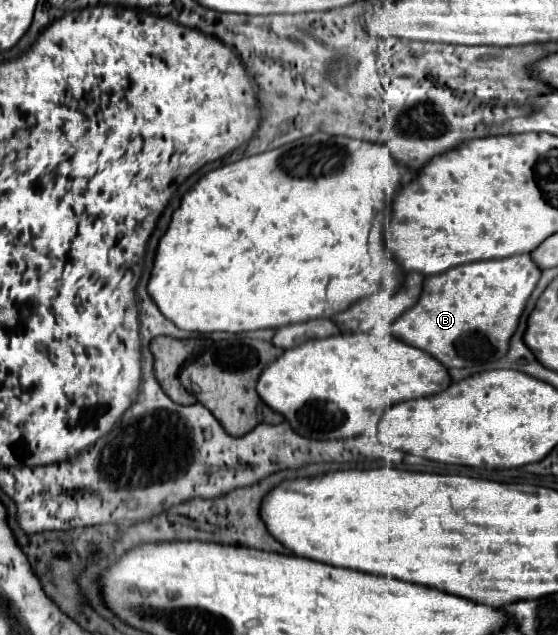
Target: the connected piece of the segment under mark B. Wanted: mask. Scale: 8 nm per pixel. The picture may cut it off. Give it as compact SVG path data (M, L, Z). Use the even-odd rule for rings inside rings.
M530 255L468 263L440 275L430 275L424 279L418 303L390 325L390 333L426 351L448 369L496 361L506 355L508 341L538 279L540 269Z

